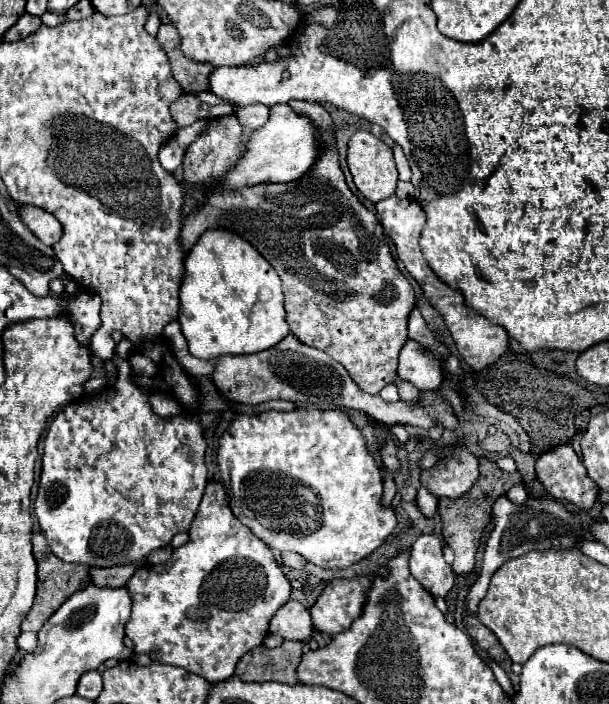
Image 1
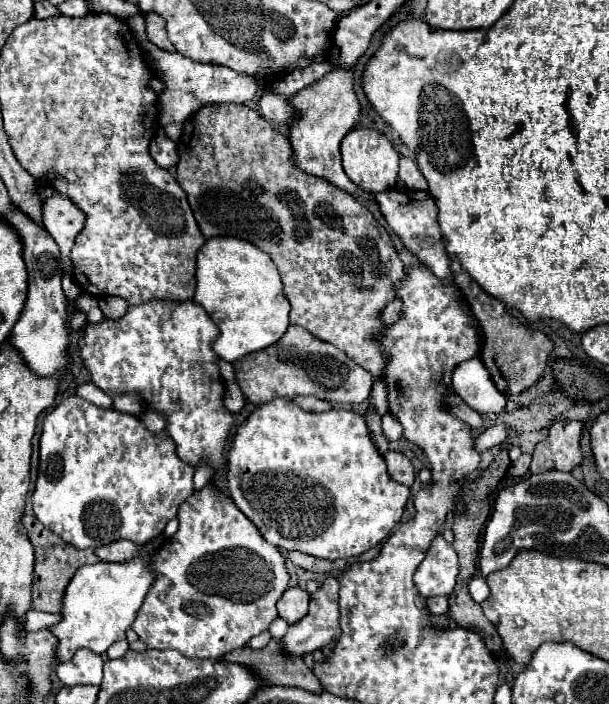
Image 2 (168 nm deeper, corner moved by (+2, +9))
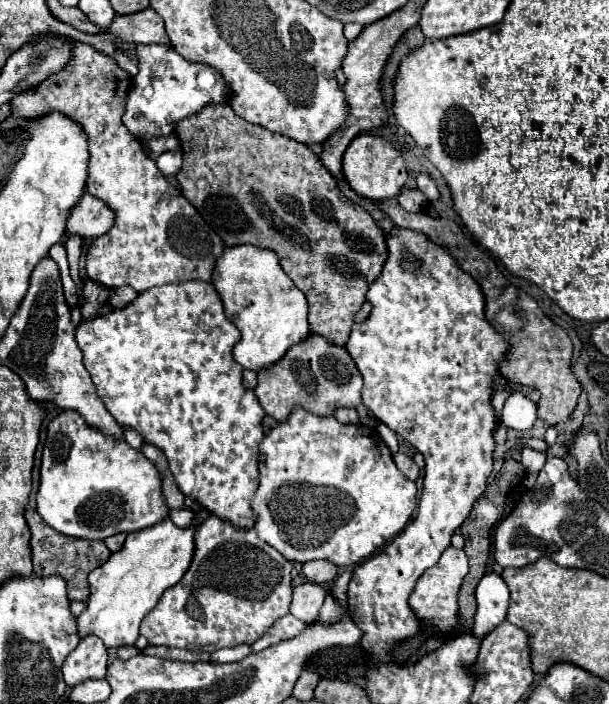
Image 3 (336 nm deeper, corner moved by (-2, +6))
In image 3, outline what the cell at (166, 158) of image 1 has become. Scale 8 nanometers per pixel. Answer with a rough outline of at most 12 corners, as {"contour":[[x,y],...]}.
{"contour":[[180,150],[164,152],[156,164],[164,176],[172,176],[182,166]]}

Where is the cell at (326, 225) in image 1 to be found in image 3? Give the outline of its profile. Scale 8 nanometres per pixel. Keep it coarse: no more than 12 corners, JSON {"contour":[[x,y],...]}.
{"contour":[[228,104],[176,176],[226,246],[274,250],[344,346],[384,232],[306,144]]}

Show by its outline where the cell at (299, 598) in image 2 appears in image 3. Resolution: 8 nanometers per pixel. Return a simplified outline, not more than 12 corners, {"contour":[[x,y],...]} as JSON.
{"contour":[[318,584],[294,588],[290,614],[312,624],[330,588]]}

